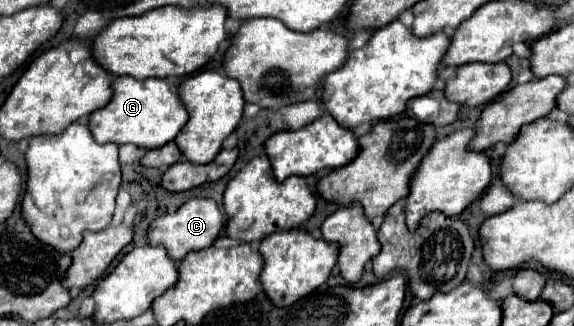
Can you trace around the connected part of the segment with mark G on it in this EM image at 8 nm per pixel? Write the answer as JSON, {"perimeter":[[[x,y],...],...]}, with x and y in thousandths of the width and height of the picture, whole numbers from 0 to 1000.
{"perimeter":[[[199,236],[195,279],[192,316],[153,359],[153,390],[171,439],[230,439],[237,451],[268,457],[300,433],[328,371],[310,285],[303,285],[286,242],[237,248],[230,236]]]}

